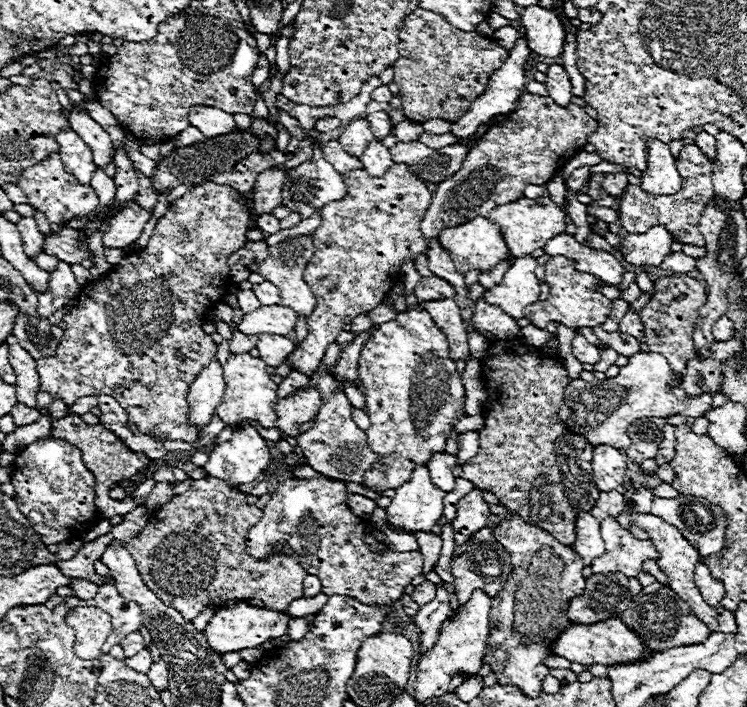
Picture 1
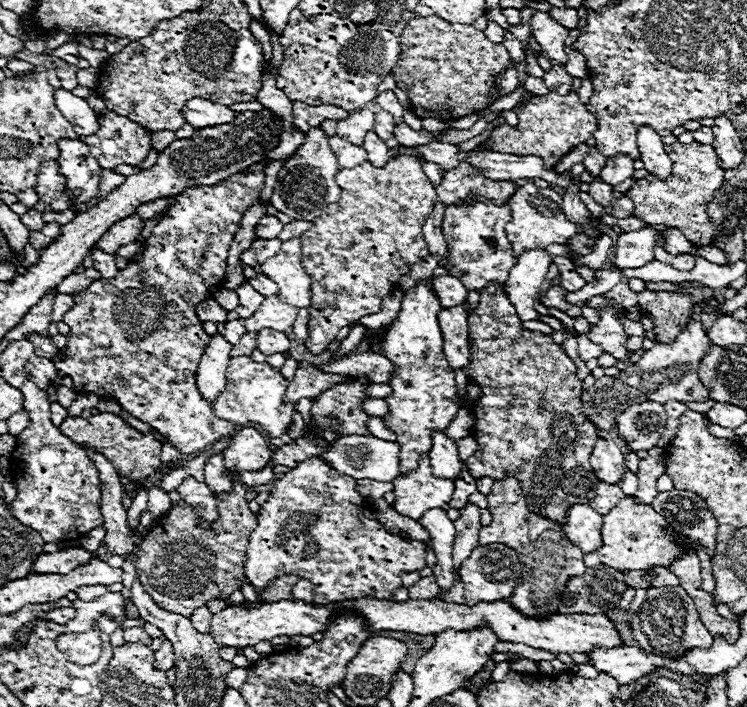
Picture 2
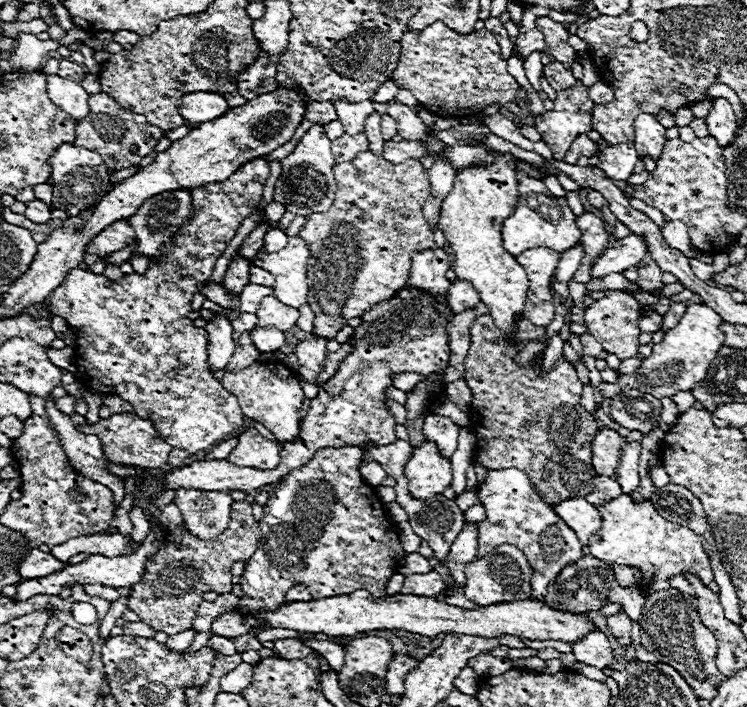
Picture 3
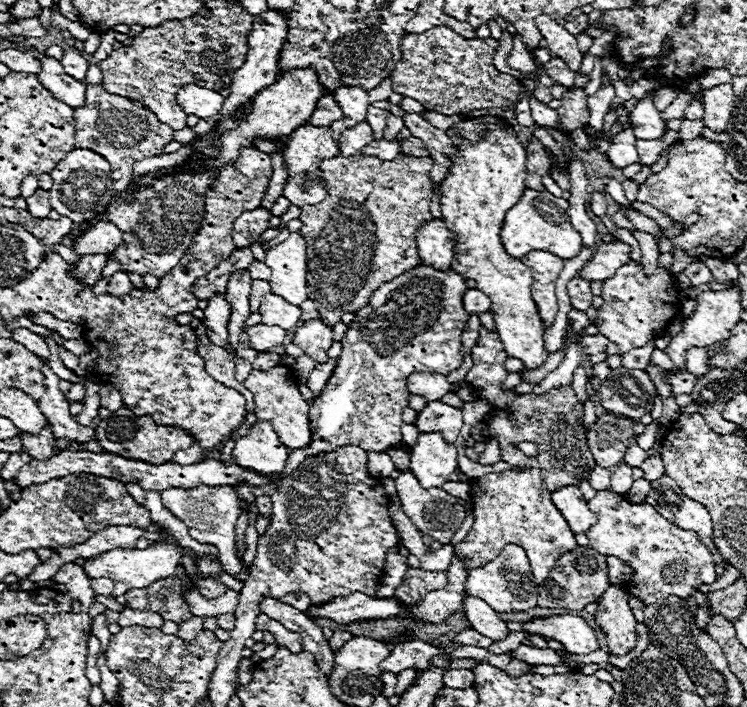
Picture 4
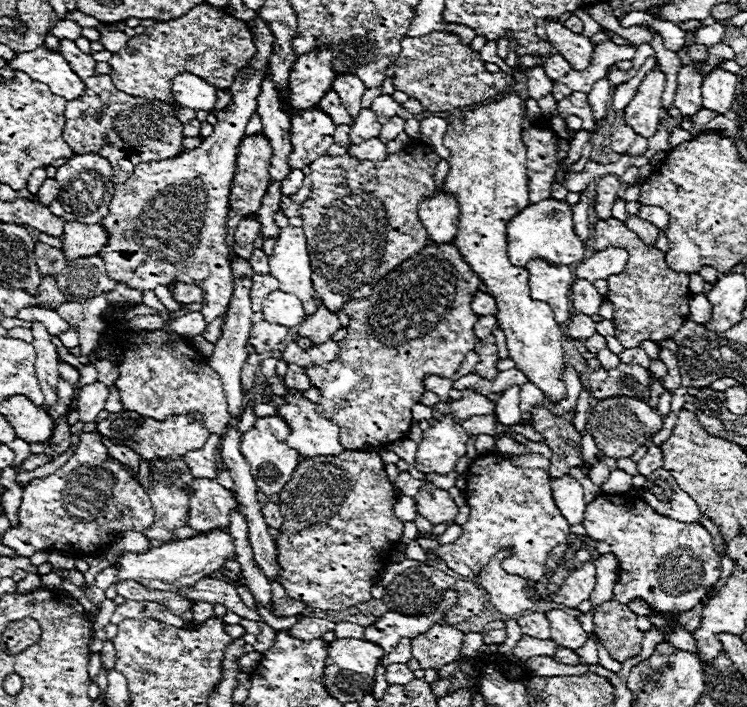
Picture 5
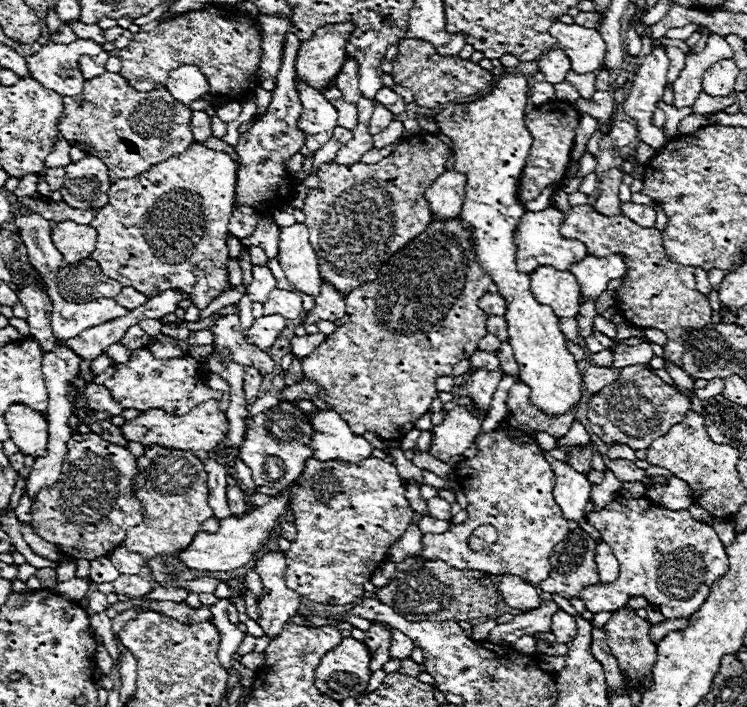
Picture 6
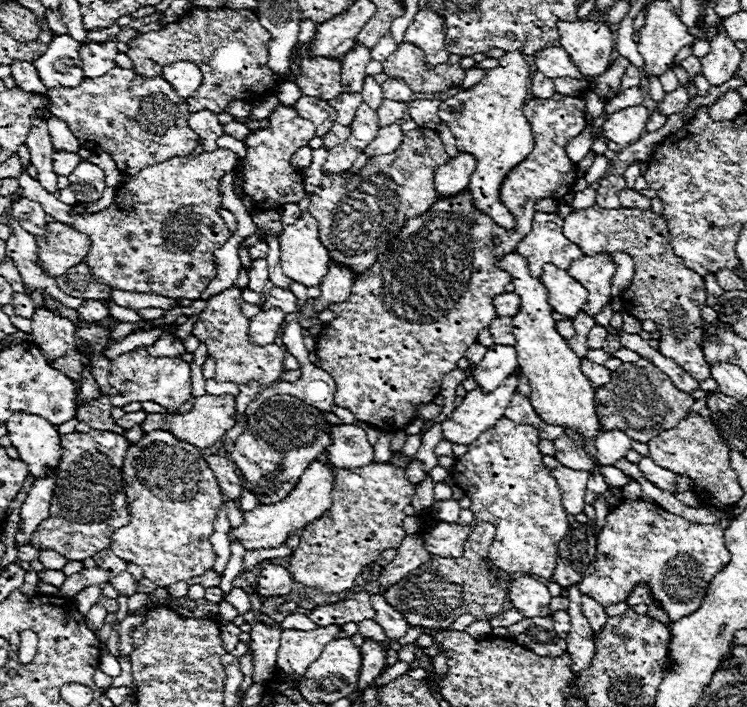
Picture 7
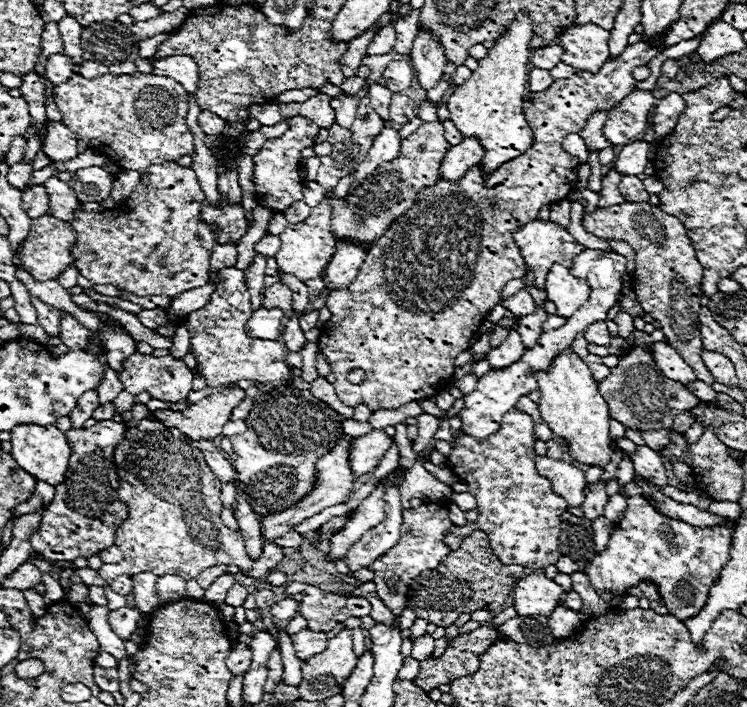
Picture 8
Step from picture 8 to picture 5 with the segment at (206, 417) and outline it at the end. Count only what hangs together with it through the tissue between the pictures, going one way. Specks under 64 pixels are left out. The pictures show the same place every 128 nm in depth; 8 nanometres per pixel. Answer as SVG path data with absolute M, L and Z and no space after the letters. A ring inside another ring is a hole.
M122 410L118 414L110 414L106 420L98 422L96 430L104 436L108 436L112 442L130 446L136 454L140 454L146 460L156 460L156 458L178 458L184 456L190 450L200 450L206 440L210 438L210 430L206 430L202 418L198 414L180 414L180 416L170 416L164 420L154 420L148 416L140 416L130 410Z

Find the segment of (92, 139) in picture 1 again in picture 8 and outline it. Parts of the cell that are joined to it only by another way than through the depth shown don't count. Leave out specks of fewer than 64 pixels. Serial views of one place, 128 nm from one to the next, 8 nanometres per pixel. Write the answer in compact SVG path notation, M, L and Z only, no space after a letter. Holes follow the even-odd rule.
M54 54L54 56L48 58L46 76L48 76L48 80L50 80L54 86L58 86L58 84L70 80L70 76L74 74L72 68L74 68L74 64L70 62L68 56L64 56L64 54Z

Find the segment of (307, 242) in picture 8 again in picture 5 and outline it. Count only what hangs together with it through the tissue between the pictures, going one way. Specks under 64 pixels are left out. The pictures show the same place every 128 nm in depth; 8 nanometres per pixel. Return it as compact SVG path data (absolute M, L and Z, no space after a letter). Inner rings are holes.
M286 226L280 230L274 254L270 258L270 274L280 282L282 292L296 294L300 300L316 298L316 290L312 288L312 266L302 228Z

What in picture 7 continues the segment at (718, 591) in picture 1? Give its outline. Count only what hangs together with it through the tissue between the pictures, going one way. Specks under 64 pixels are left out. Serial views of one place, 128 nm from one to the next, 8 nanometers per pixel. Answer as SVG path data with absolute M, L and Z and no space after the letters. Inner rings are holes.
M624 500L614 512L610 512L610 514L606 516L606 524L604 524L600 536L598 536L598 542L596 542L596 568L594 568L594 574L588 574L586 578L582 578L582 582L580 582L580 592L592 596L592 598L598 600L602 606L612 606L612 604L624 602L624 600L630 596L630 592L632 592L634 586L638 586L638 584L640 584L640 586L648 586L648 588L652 590L654 600L660 604L660 608L666 610L666 614L668 614L670 620L674 622L674 620L678 620L678 618L682 618L682 616L688 616L688 614L692 614L692 612L696 612L696 610L700 608L700 604L702 604L702 600L704 600L704 596L706 596L706 590L708 590L710 580L712 580L728 562L730 562L730 552L728 552L726 546L724 546L724 530L722 530L720 526L716 526L716 524L694 524L694 522L688 522L686 518L676 516L676 514L670 514L670 512L662 510L660 506L656 506L656 504L652 504L652 502L646 502L646 500Z

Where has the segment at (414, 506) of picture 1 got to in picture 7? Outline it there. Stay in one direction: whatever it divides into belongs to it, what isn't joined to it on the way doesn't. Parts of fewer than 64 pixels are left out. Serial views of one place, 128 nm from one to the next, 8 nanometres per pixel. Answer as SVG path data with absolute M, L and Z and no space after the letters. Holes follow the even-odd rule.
M516 370L516 372L512 372L510 378L506 378L506 382L502 382L502 384L500 384L496 390L492 390L492 392L486 392L486 394L484 394L480 386L474 388L474 390L470 390L470 392L464 396L462 404L450 414L450 418L448 418L446 422L442 422L444 438L448 438L452 444L470 444L470 442L474 442L482 432L494 428L496 422L504 416L504 410L506 410L506 406L510 404L512 394L518 390L518 380L520 380L520 372Z

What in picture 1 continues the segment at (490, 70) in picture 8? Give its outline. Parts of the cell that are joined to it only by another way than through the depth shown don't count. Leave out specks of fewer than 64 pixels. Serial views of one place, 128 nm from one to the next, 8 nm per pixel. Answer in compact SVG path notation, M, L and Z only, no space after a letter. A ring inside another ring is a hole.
M474 218L462 226L452 226L440 232L440 244L450 252L452 262L458 270L458 274L466 274L468 270L478 270L478 272L488 272L502 260L510 258L510 248L506 246L502 232L496 224L492 224L488 218Z

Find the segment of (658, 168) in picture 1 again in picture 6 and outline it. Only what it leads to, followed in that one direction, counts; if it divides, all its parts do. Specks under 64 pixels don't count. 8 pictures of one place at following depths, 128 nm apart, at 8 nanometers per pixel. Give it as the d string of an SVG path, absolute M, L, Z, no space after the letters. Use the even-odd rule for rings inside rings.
M656 44L652 46L650 54L644 58L644 62L640 64L634 80L632 80L632 88L630 88L630 96L626 98L624 102L624 112L636 122L638 126L638 136L644 144L652 146L654 150L660 150L664 144L666 144L666 138L664 138L664 132L662 128L656 128L652 124L652 114L656 110L656 102L662 98L662 92L664 92L664 86L666 86L666 72L668 72L668 56L666 56L666 46L664 44Z

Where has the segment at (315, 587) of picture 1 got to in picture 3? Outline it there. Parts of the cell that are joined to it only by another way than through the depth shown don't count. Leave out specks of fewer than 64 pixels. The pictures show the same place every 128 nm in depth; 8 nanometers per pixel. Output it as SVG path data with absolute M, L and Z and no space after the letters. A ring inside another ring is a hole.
M296 584L288 590L286 600L288 602L310 602L312 596L310 596L310 590L306 590L304 584Z

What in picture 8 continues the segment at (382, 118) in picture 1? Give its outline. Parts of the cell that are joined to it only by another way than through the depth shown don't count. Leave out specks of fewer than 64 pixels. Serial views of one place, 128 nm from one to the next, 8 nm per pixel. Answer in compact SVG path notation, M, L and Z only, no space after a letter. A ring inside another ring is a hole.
M382 128L382 132L376 136L374 144L368 150L368 156L364 158L364 162L360 162L358 170L354 172L354 182L348 190L348 194L352 194L364 178L368 178L382 162L392 162L400 152L400 136L394 128Z

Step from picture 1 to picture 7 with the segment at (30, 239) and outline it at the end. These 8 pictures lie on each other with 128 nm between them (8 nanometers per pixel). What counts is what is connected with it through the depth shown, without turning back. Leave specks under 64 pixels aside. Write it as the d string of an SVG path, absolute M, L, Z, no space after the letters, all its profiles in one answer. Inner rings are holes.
M58 150L52 154L52 160L54 160L54 170L58 176L68 176L72 174L72 170L78 166L80 162L80 156L76 152L64 152L64 150Z

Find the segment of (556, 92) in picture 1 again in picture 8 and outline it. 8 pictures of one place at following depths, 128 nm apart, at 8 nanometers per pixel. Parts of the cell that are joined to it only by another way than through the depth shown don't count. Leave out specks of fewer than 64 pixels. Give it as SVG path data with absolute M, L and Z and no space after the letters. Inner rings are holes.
M552 44L552 46L544 46L544 48L536 48L530 56L530 62L536 66L536 68L544 68L544 70L550 70L554 68L558 62L560 62L560 56L564 54L562 46L558 44Z

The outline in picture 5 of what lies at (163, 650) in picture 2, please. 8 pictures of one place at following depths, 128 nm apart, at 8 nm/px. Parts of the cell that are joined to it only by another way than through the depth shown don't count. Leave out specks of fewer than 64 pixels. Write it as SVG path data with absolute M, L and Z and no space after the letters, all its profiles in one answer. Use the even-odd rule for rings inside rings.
M204 600L192 604L192 610L194 610L194 622L196 622L196 624L200 624L200 622L208 620L210 616L214 616L214 604L204 602Z

